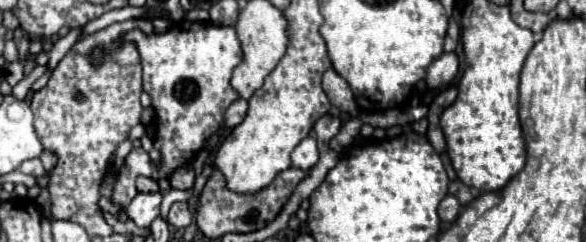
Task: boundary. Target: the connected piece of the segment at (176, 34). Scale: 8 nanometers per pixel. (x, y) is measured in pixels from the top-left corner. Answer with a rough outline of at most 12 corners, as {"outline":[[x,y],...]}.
{"outline":[[179,21],[131,31],[163,165],[131,149],[111,201],[167,179],[239,99],[235,29]]}

